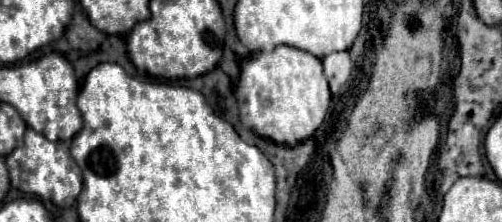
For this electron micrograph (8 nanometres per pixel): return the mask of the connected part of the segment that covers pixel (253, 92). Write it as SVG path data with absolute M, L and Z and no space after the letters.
M282 45L270 53L258 53L242 63L236 99L240 121L246 129L280 145L296 145L308 139L324 121L330 105L330 89L318 57Z

